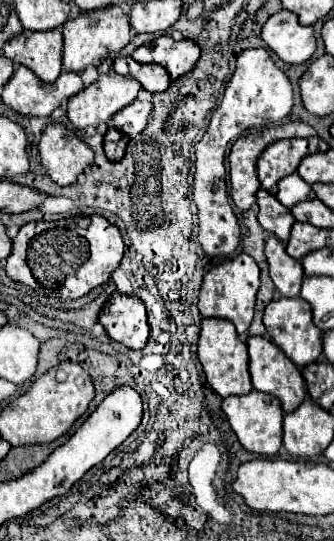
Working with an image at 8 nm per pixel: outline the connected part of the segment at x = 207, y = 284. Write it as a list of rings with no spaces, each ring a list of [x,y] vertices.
[[[240,252],[236,258],[222,262],[210,268],[202,280],[200,296],[198,296],[198,310],[202,318],[224,318],[236,326],[236,332],[242,336],[248,332],[252,318],[254,318],[254,300],[260,288],[260,268],[248,254]]]

